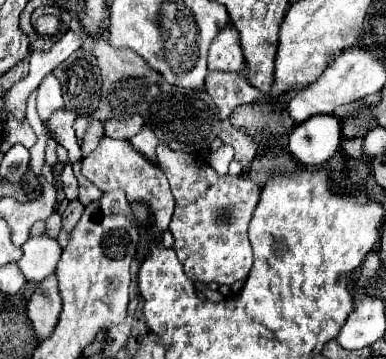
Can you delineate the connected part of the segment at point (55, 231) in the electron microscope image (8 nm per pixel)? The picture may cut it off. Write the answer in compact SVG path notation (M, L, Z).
M53 213L53 215L45 221L45 225L47 225L45 233L55 239L55 237L59 235L59 231L61 231L61 215L59 215L59 213Z

